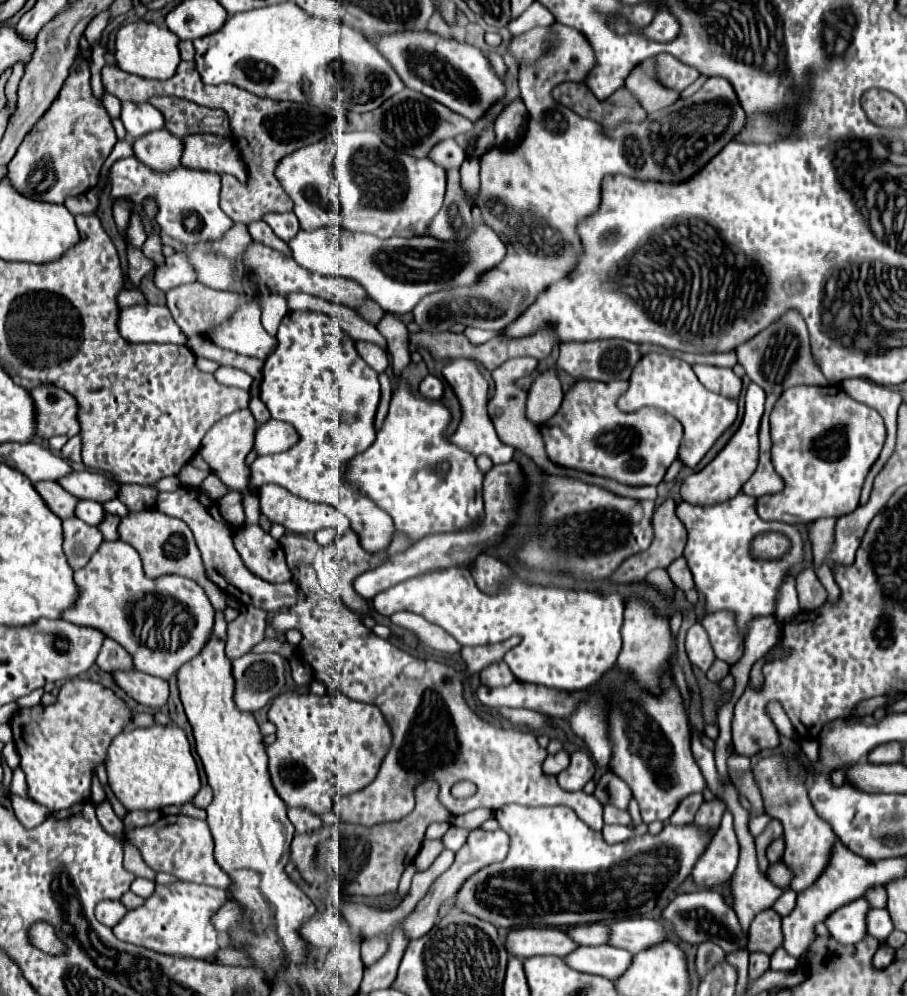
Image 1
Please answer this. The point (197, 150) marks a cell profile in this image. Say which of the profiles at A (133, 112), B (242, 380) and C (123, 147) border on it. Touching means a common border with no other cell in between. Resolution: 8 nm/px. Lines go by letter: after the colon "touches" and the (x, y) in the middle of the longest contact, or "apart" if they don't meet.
A: apart
B: apart
C: apart

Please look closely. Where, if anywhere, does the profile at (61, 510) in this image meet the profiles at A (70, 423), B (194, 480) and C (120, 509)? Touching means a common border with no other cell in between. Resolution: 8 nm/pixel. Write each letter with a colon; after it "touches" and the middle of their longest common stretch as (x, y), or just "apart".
A: apart
B: apart
C: apart

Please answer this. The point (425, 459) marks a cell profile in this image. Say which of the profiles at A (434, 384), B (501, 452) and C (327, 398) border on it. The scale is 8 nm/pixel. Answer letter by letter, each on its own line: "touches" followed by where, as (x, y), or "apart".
A: touches (427, 397)
B: touches (460, 448)
C: touches (361, 489)

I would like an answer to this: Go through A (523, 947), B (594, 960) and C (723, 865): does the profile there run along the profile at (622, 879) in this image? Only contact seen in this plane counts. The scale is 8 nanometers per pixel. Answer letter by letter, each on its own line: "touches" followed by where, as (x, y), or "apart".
A: touches (536, 926)
B: apart
C: touches (701, 855)

